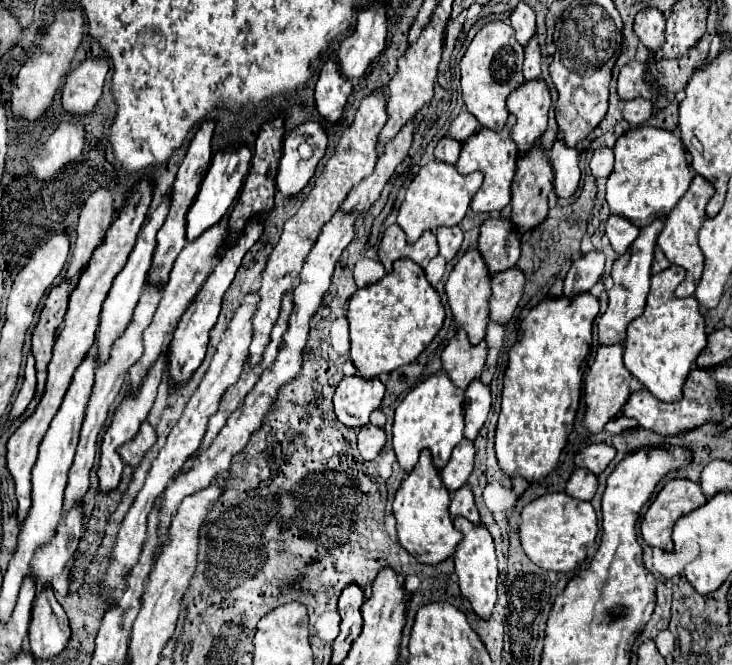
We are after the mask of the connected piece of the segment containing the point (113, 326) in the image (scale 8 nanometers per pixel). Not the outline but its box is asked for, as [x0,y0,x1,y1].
[95,194,169,364]

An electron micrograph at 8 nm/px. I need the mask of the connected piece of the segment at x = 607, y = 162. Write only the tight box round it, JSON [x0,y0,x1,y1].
[589,146,613,178]

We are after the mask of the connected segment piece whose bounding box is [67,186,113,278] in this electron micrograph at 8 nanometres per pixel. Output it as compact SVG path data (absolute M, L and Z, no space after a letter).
M99 186L95 192L89 194L79 216L77 242L67 270L69 278L85 270L95 246L103 240L111 220L113 220L113 194L107 188Z

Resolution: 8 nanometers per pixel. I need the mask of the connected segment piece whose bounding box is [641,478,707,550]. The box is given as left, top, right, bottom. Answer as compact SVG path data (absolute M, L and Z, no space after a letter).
M669 480L657 498L651 502L649 510L641 522L641 536L649 546L661 550L673 550L671 532L675 522L695 508L707 502L701 486L691 480Z

